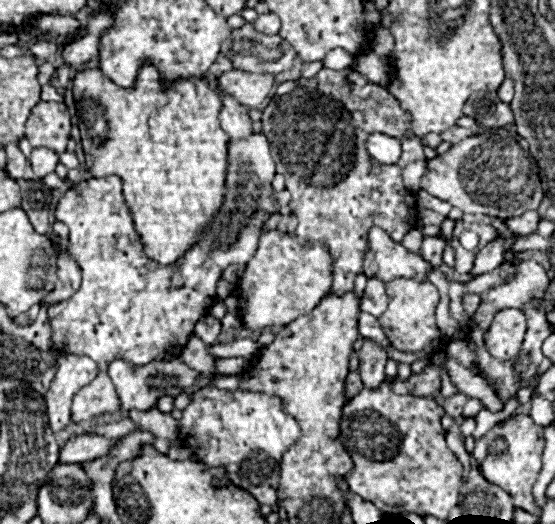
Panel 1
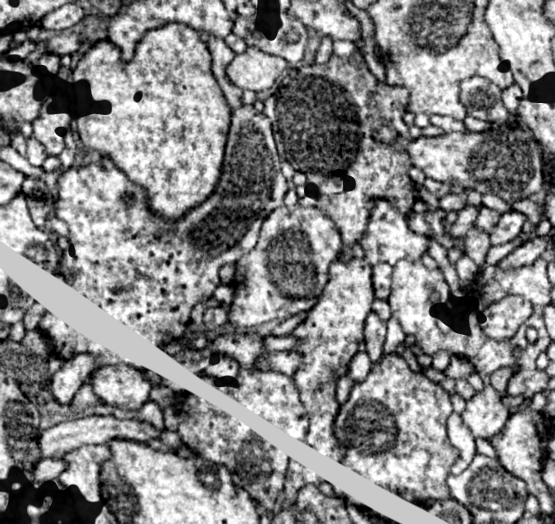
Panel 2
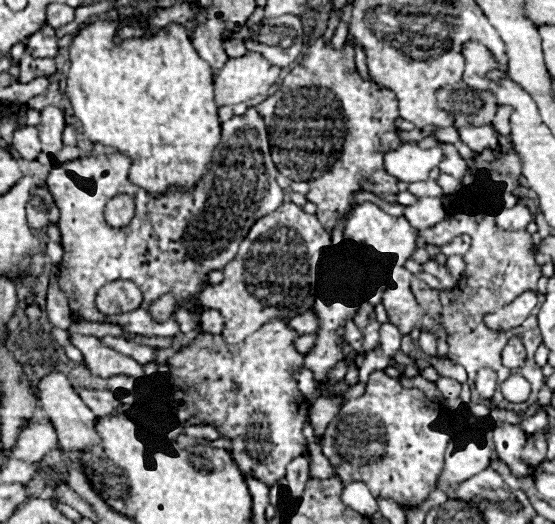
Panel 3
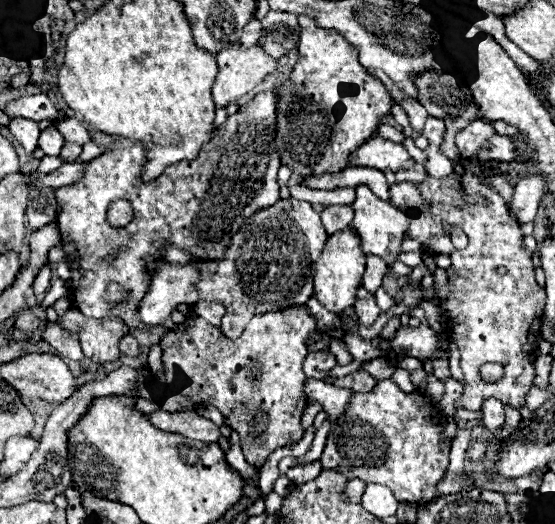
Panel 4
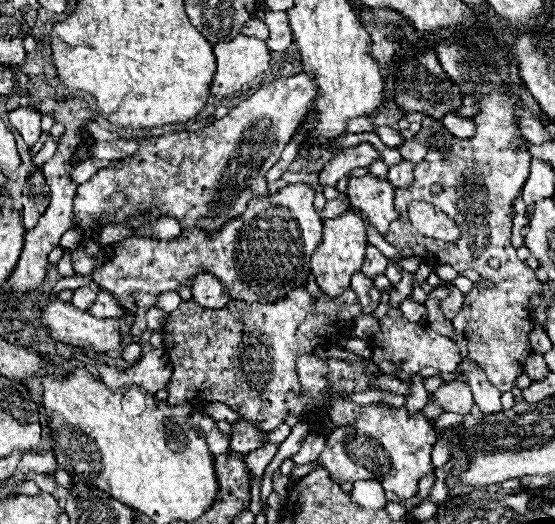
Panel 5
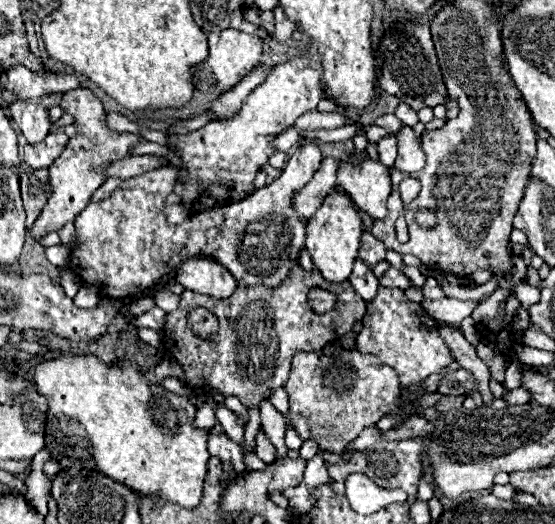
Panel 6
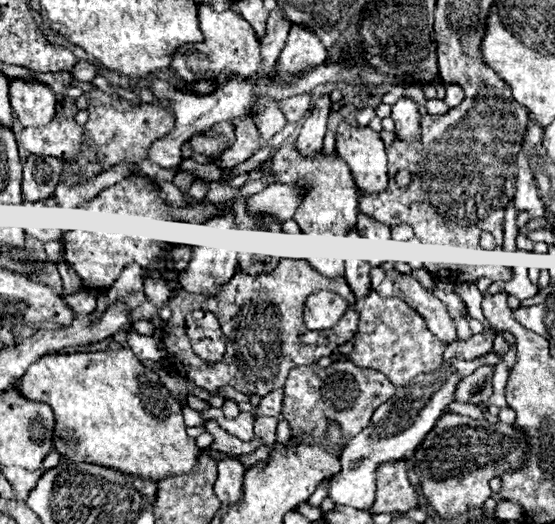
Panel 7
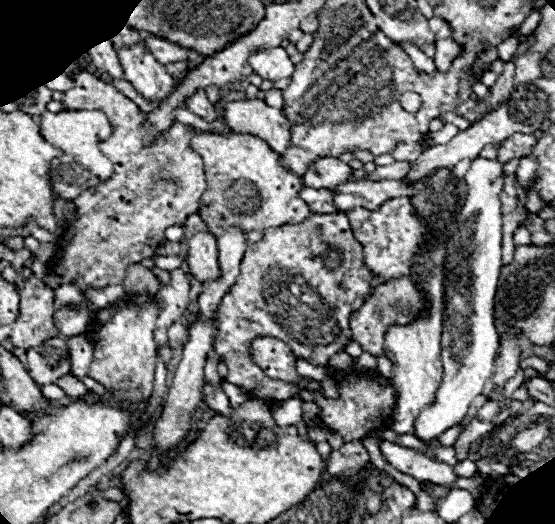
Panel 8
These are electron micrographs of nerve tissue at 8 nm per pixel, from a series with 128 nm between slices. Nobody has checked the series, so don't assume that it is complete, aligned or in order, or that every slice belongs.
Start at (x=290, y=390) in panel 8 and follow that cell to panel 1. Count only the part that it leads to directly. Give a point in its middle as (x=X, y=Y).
(x=246, y=432)

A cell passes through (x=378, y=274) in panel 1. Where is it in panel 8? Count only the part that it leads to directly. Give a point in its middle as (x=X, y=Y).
(x=254, y=117)

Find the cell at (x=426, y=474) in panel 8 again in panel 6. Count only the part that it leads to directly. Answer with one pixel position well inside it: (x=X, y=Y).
(x=219, y=445)

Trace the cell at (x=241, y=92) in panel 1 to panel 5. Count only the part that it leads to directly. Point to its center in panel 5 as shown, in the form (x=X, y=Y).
(x=240, y=62)

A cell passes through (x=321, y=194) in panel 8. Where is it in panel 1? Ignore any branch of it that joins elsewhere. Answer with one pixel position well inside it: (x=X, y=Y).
(x=372, y=359)

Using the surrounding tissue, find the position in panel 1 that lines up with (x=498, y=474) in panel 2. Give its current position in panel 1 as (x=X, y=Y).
(x=493, y=482)

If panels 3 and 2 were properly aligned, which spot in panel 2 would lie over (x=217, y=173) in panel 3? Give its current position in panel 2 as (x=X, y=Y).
(x=225, y=161)

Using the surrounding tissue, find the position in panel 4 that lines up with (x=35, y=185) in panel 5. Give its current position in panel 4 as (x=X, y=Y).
(x=35, y=185)

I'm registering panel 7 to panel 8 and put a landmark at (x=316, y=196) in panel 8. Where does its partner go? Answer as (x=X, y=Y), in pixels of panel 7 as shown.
(x=351, y=230)

